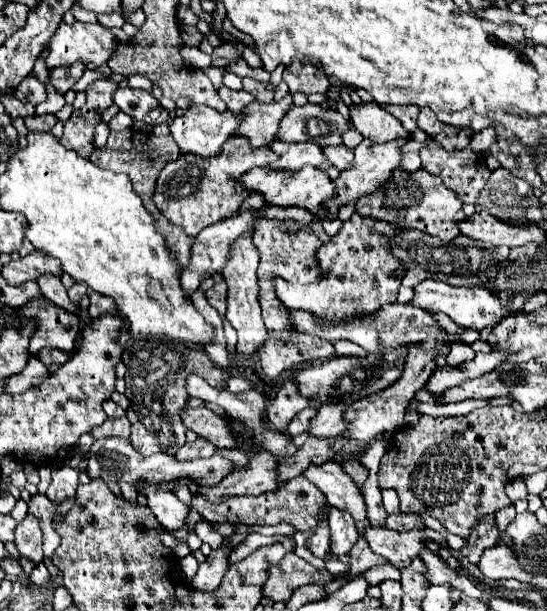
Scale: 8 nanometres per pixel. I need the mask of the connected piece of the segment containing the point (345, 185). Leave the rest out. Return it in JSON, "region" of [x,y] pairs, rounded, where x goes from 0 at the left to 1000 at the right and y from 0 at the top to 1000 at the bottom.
{"region":[[[751,223],[748,226],[733,226],[733,229],[722,229],[722,232],[704,232],[704,236],[693,236],[693,232],[682,232],[675,226],[664,226],[664,232],[649,242],[649,265],[645,265],[645,275],[638,278],[627,278],[623,288],[609,298],[612,308],[616,308],[616,327],[609,327],[609,334],[601,334],[601,354],[616,354],[616,340],[645,324],[656,324],[664,321],[667,314],[682,314],[693,301],[700,301],[704,295],[711,295],[718,288],[718,278],[729,275],[733,268],[733,242],[755,229]]]}

